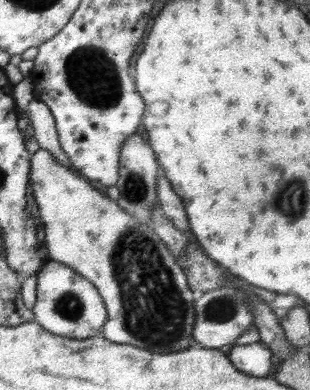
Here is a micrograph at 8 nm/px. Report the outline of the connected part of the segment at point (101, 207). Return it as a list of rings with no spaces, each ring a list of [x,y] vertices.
[[[39,148],[30,165],[33,197],[40,212],[38,220],[45,229],[44,247],[48,250],[49,260],[70,266],[97,288],[107,312],[107,321],[100,332],[102,337],[115,344],[129,344],[157,354],[181,352],[197,346],[191,335],[195,326],[192,290],[172,252],[151,225],[123,211],[115,201],[96,190],[92,182],[79,177],[55,158],[48,149]]]

